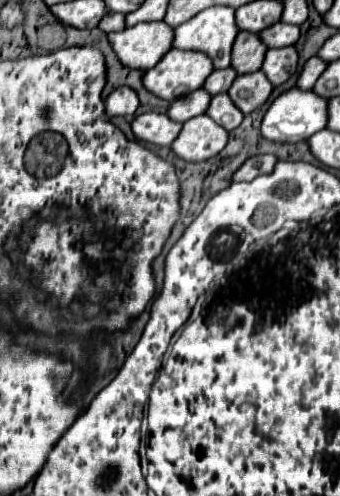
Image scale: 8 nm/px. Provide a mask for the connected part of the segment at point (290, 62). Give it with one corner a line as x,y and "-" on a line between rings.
286,46
286,48
272,48
266,52
264,62
262,62
262,72
266,74
266,78
278,86
282,82
288,80
288,76
296,70
298,64
298,52
294,46

